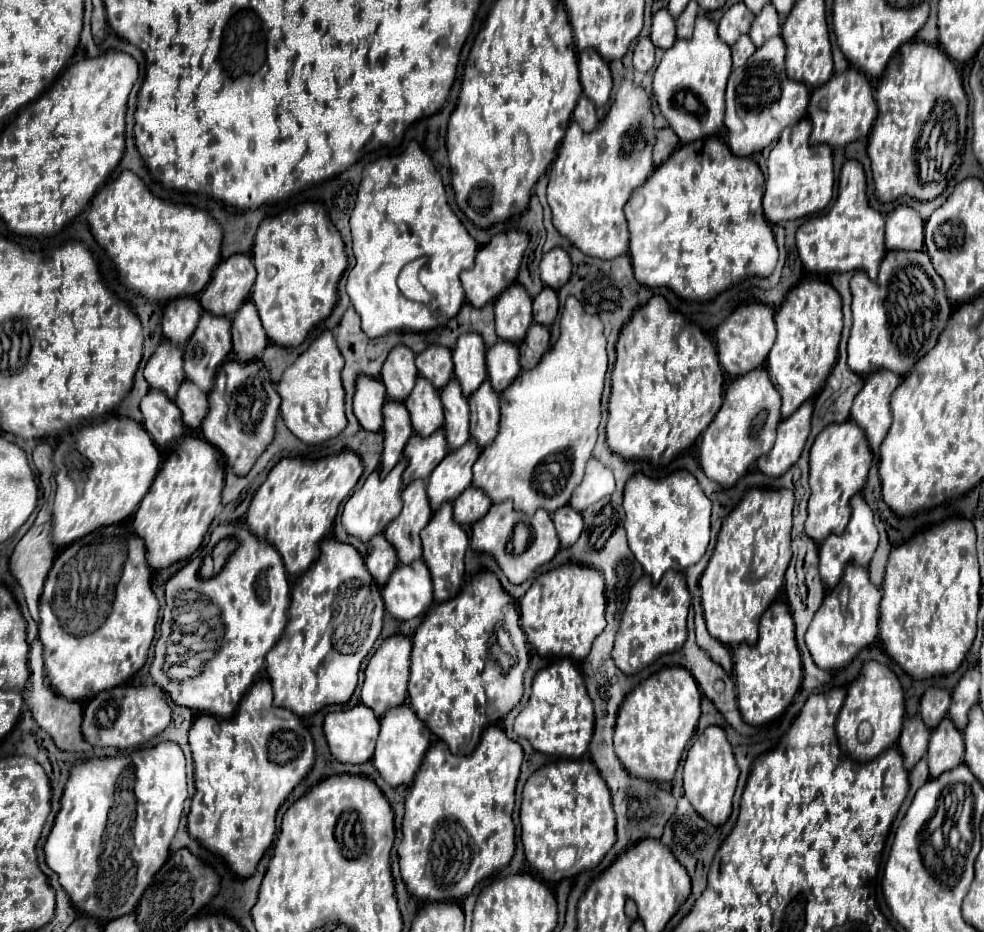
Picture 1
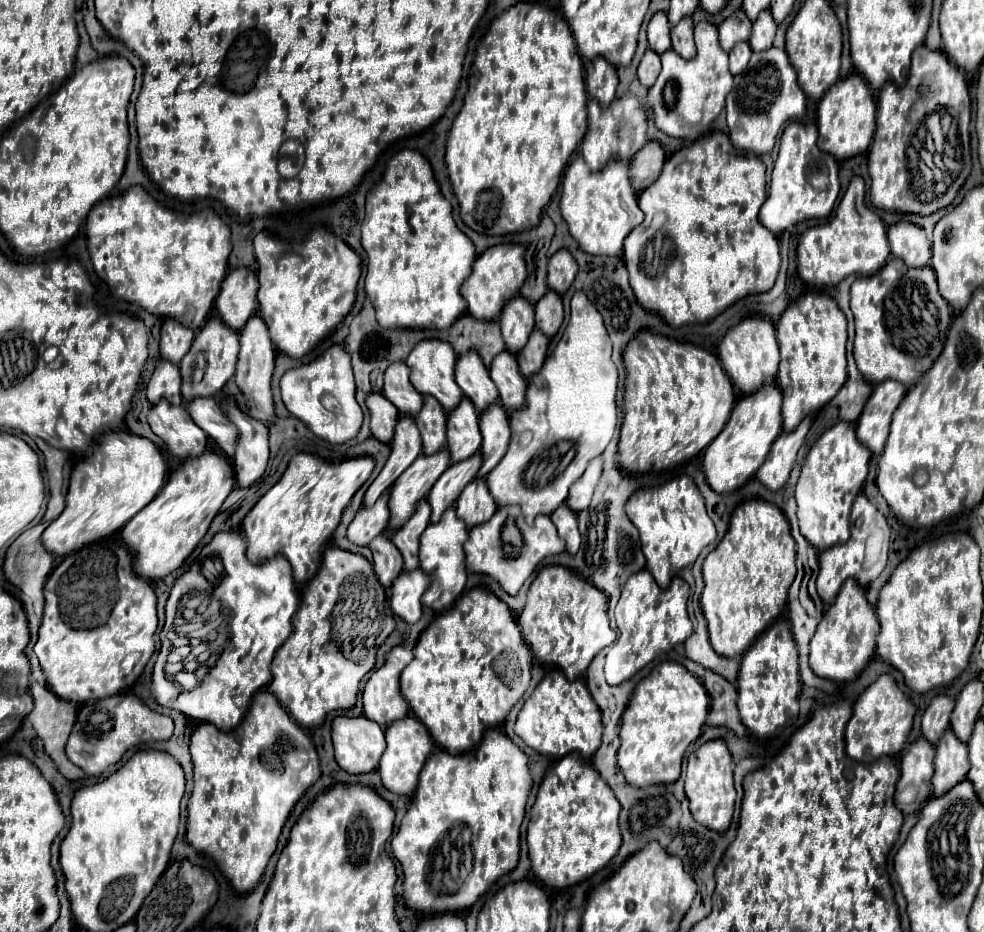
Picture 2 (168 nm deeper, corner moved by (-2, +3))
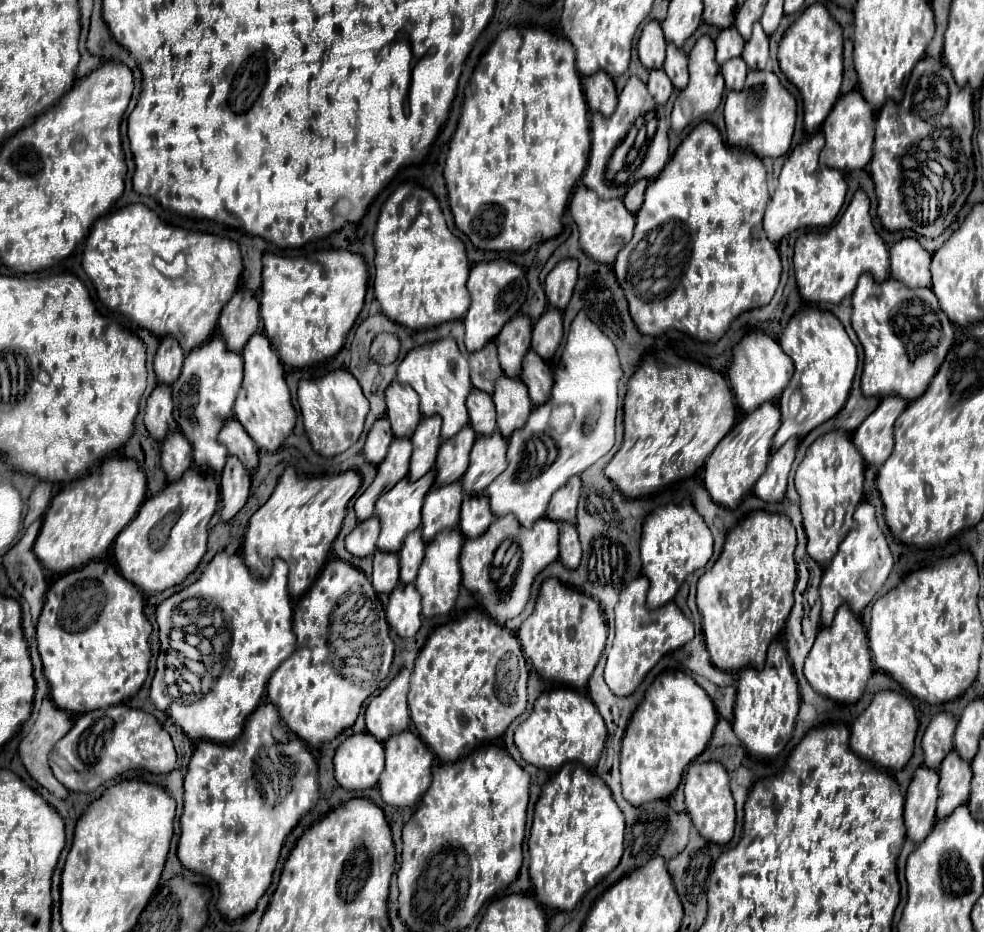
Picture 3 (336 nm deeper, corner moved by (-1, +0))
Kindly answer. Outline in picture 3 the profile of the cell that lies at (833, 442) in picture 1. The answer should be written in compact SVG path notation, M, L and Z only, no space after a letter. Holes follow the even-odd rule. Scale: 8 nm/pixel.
M832 430L816 438L796 470L794 484L800 496L804 530L808 536L806 550L822 566L832 560L832 554L836 554L840 542L856 524L852 516L862 500L862 482L864 458L860 458L860 452L856 450L856 446L852 446L850 436L840 430Z

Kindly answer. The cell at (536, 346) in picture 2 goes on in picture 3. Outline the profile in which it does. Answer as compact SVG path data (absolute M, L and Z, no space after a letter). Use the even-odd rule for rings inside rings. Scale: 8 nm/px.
M530 350L524 356L520 380L528 386L528 394L530 394L532 404L542 404L550 398L550 390L554 384L552 368L534 350Z

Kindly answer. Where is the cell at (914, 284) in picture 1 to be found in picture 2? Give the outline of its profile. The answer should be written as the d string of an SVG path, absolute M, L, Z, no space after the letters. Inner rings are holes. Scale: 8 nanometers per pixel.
M891 259L879 273L871 277L859 277L851 287L851 311L855 317L855 345L853 355L857 361L857 369L861 371L867 383L883 383L887 379L895 379L905 387L913 387L931 369L935 359L939 357L949 325L951 325L951 309L941 297L937 289L937 277L931 267L911 269L901 259Z

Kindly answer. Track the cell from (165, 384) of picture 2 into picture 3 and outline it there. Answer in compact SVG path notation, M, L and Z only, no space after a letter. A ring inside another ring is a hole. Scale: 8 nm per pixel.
M156 384L156 388L152 390L152 394L146 400L146 414L144 414L144 424L148 428L148 432L156 438L156 440L164 440L166 434L170 430L176 430L176 422L172 418L172 386L164 386L164 384Z

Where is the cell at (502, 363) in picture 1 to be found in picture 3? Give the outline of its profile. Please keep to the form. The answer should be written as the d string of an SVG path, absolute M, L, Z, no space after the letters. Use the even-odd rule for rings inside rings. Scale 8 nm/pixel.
M502 374L494 386L494 404L498 412L498 430L508 438L514 430L524 426L528 414L532 412L532 402L528 402L528 390L520 378L510 378Z

